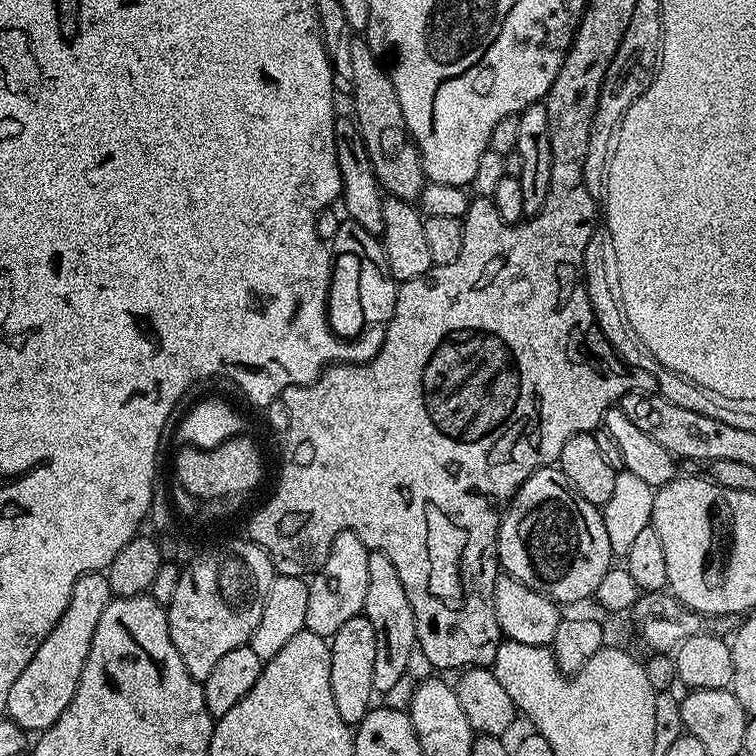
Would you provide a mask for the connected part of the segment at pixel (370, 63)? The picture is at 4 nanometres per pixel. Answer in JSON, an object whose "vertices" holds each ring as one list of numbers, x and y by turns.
{"vertices":[[360,36,349,39,348,66,352,86,352,110,360,136,367,146,371,164,374,166,376,180,381,189,389,195,400,197,409,202,419,199,426,183,424,168,421,166,420,152,415,141,408,134,402,106,398,100,397,88,393,84,391,73,376,57,367,41]]}

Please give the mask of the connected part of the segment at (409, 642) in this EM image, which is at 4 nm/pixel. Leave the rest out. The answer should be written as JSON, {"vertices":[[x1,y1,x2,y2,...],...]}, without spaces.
{"vertices":[[369,551,368,569,370,578,366,582,366,602,362,614,374,626,376,635,372,686,377,693,383,694,398,683,398,678,409,675,408,663,412,660,412,652,414,656,418,648,416,623,414,610,410,610,410,598,406,598,406,590,402,590,402,581,398,579,398,570,394,570,394,562,390,562,386,554]]}

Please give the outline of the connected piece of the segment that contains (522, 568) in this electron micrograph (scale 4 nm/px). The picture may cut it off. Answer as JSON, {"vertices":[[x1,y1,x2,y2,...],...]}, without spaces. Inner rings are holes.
{"vertices":[[556,466,539,468,530,474,530,478,522,482,520,489,508,501,500,517,498,554,501,569,507,575,518,578,518,582,530,586,530,590,550,597,561,606,592,598,598,584,614,564,603,511,597,505,586,502,586,498,570,486,570,478,566,478,566,474,562,474]]}

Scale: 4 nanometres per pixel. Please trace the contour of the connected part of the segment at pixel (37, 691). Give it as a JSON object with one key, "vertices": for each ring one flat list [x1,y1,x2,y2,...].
{"vertices":[[86,572,82,578,78,578,78,582,74,582,74,590,70,594,70,602,62,614,62,618,58,618,54,630,50,630,50,634,46,634,42,646,38,646,38,650,34,650,34,658,30,658,30,662,26,662,26,670,22,670,22,674,18,674,18,678,14,678,14,686,10,686,10,694,6,698,7,719,13,720,29,734,39,734,50,726,54,726,54,722,58,722,58,718,62,718,62,710,66,710,66,706,70,706,70,702,78,690,78,678,82,678,82,670,86,666,86,658,90,654,90,642,94,642,94,630,98,626,98,618,102,618,102,610,106,610,106,606,113,598,110,582,104,572]]}

